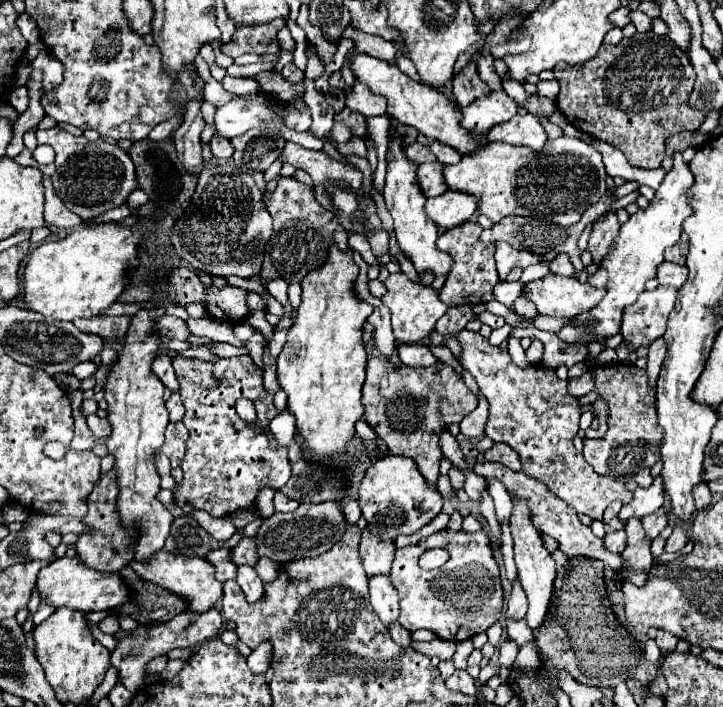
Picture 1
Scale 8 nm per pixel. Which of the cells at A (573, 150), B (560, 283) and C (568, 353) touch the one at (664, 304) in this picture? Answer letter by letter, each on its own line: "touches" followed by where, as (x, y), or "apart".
A: apart
B: apart
C: apart

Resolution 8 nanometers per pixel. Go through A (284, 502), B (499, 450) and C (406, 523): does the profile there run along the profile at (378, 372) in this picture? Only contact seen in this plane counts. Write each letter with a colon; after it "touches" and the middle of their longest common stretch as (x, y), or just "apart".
A: apart
B: apart
C: touches (416, 466)

